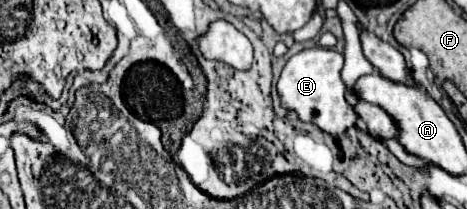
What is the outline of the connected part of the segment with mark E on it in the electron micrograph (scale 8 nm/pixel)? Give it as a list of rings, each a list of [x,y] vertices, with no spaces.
[[[315,47],[295,53],[285,63],[277,83],[281,107],[285,107],[289,115],[297,115],[299,121],[309,121],[333,137],[343,135],[347,129],[355,127],[357,115],[347,103],[347,85],[341,79],[341,69],[343,55],[333,49]]]

